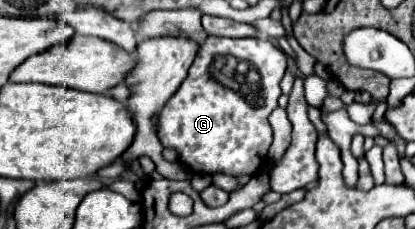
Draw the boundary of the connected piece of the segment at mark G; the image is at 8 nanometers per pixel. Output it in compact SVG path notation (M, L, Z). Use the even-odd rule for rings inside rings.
M208 36L198 48L198 54L188 70L186 80L176 94L156 116L156 132L164 148L176 148L180 160L194 172L254 176L272 144L272 128L268 124L270 112L278 106L280 80L286 72L286 54L276 48L268 38L216 38Z

